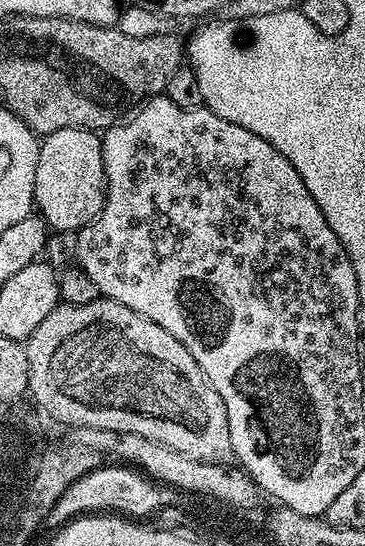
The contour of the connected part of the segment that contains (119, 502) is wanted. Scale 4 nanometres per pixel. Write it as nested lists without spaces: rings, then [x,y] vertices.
[[[127,464],[99,465],[95,470],[74,480],[66,492],[54,504],[47,518],[47,525],[60,528],[69,523],[75,510],[95,515],[97,512],[111,512],[116,516],[131,516],[136,520],[144,520],[147,514],[155,515],[162,506],[160,501],[161,487],[145,473]]]

